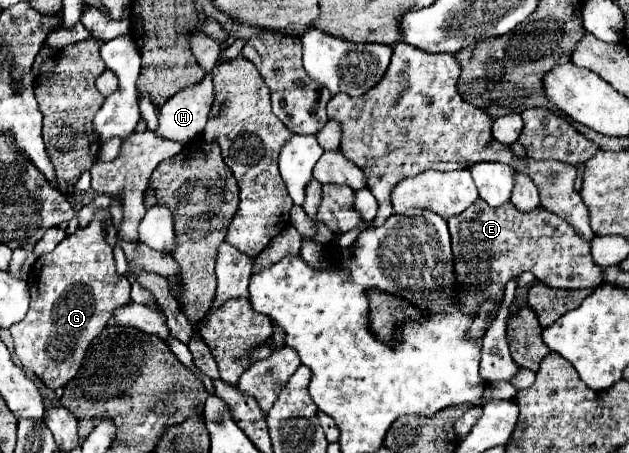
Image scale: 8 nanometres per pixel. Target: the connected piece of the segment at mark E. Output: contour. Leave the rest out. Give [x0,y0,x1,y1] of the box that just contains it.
[448,198,604,314]

